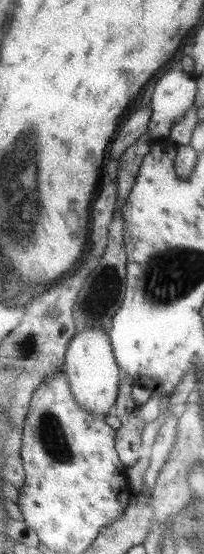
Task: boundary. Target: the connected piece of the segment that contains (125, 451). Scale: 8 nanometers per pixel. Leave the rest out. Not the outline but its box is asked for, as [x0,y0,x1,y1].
[112,374,146,468]

